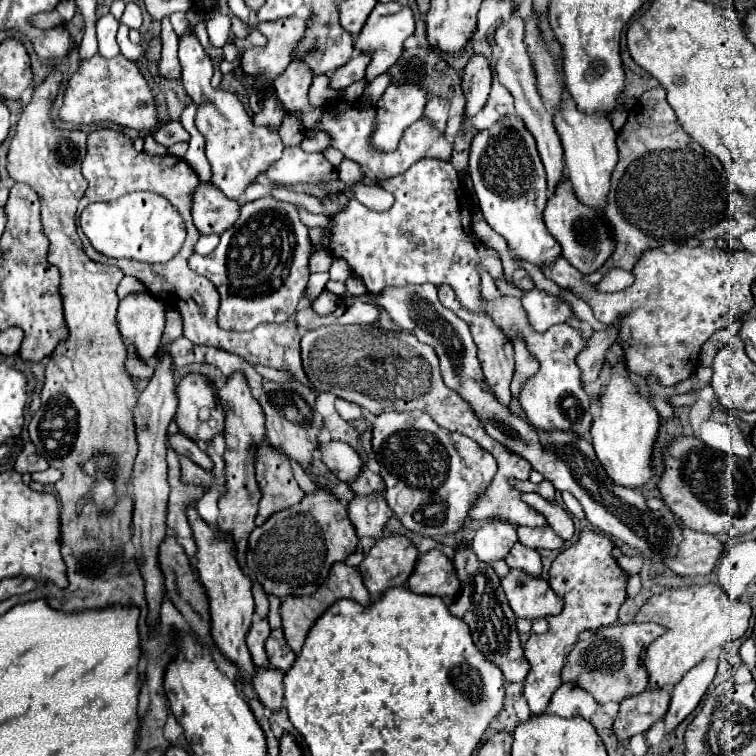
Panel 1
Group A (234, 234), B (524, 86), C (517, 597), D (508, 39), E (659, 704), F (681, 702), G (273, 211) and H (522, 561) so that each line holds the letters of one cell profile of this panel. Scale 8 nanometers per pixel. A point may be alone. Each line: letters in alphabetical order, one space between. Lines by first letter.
A G
B D
C
E
F
H

